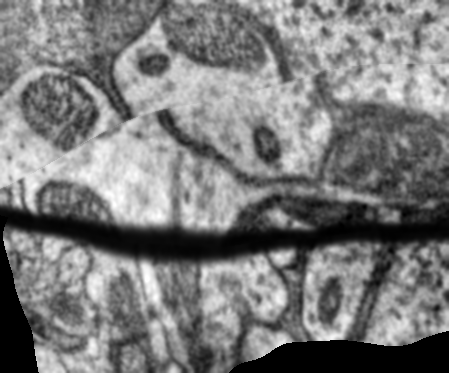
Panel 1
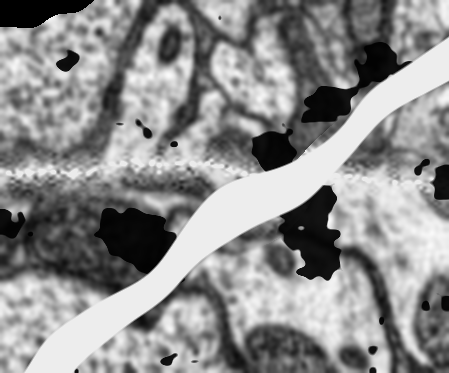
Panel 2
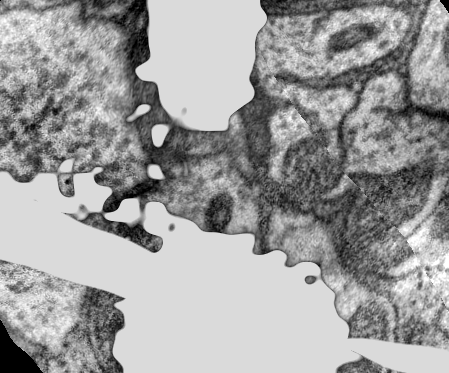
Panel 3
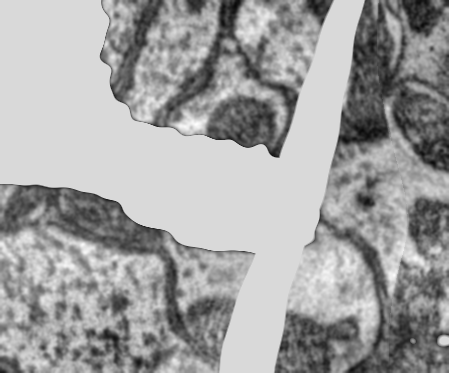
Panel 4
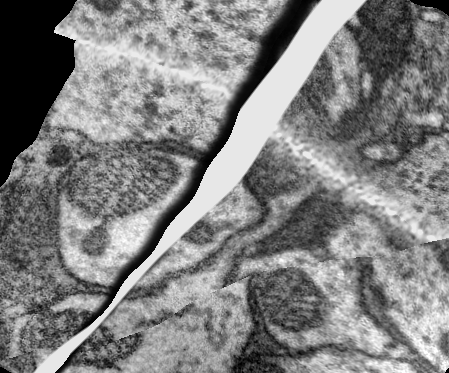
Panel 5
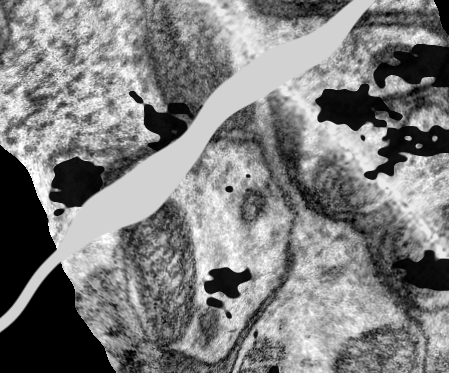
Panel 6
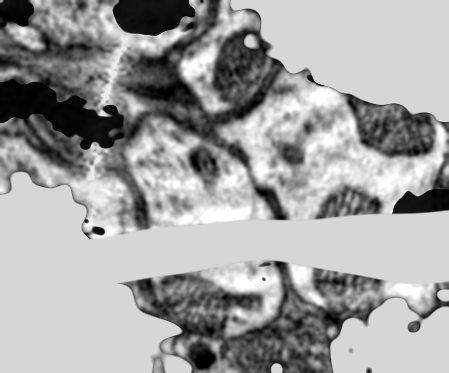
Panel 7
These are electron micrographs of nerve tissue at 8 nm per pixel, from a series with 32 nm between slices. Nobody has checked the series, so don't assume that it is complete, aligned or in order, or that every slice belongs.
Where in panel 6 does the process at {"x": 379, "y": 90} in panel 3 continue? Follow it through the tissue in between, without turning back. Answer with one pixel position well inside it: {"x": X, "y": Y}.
{"x": 439, "y": 197}

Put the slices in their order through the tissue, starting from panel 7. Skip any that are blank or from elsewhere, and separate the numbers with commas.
7, 4, 5, 2, 1, 6, 3

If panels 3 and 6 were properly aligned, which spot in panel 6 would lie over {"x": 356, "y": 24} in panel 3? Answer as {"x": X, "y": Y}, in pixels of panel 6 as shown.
{"x": 393, "y": 44}

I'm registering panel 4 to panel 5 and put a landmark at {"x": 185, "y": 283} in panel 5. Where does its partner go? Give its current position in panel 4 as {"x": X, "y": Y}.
{"x": 333, "y": 215}

